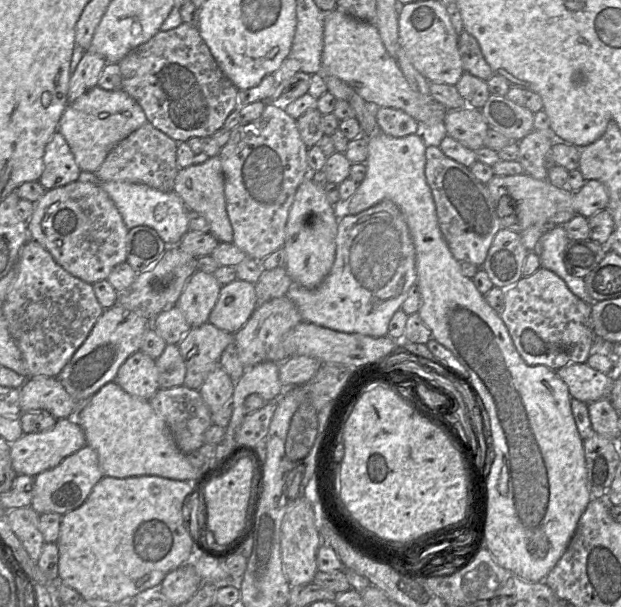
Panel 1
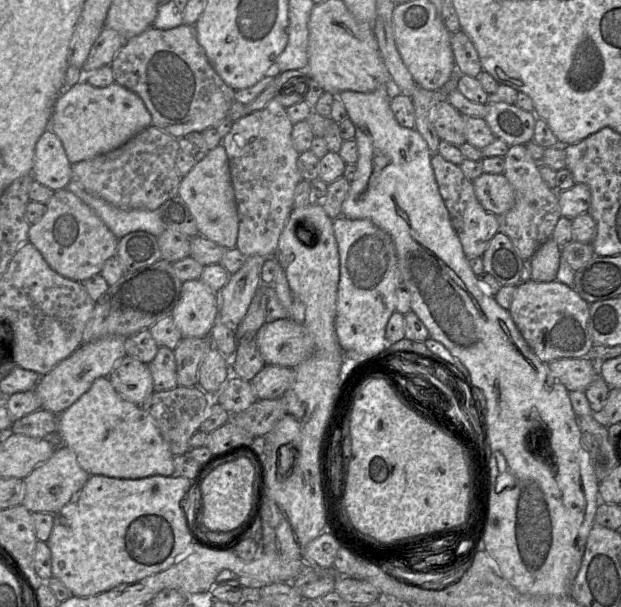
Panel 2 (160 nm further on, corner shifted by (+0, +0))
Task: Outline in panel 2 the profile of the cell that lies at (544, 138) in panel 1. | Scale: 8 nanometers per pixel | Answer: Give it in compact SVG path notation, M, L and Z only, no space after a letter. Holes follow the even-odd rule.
M524 144L510 146L504 156L504 176L515 192L512 208L499 217L499 231L512 242L522 260L530 260L536 250L551 236L561 217L558 193L551 190L543 181L539 167L527 152Z

